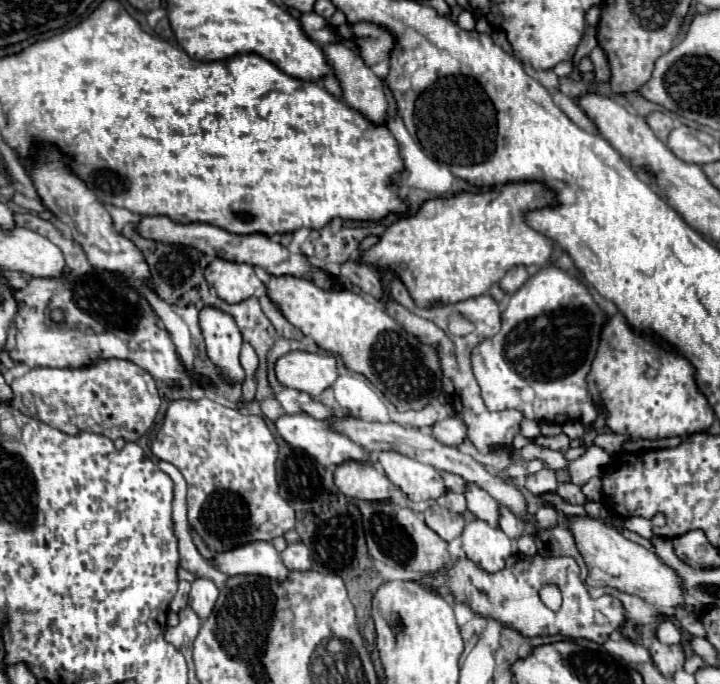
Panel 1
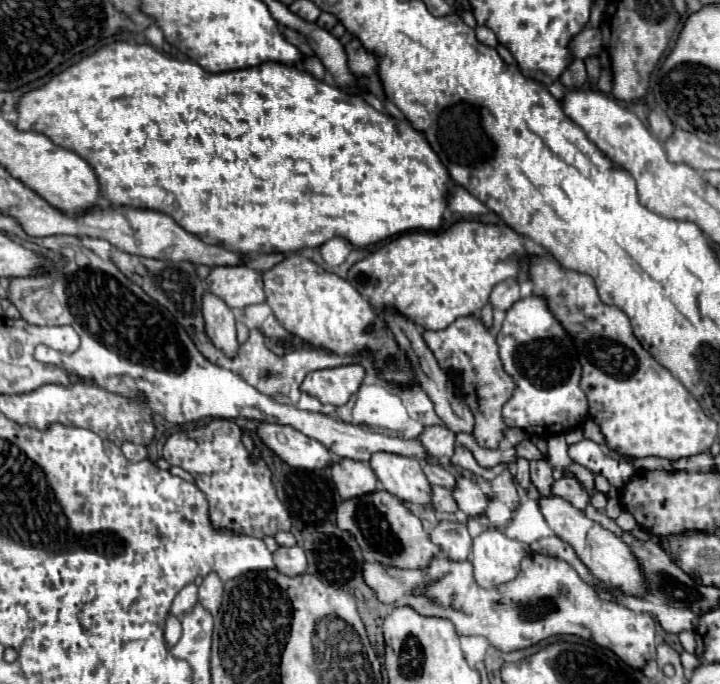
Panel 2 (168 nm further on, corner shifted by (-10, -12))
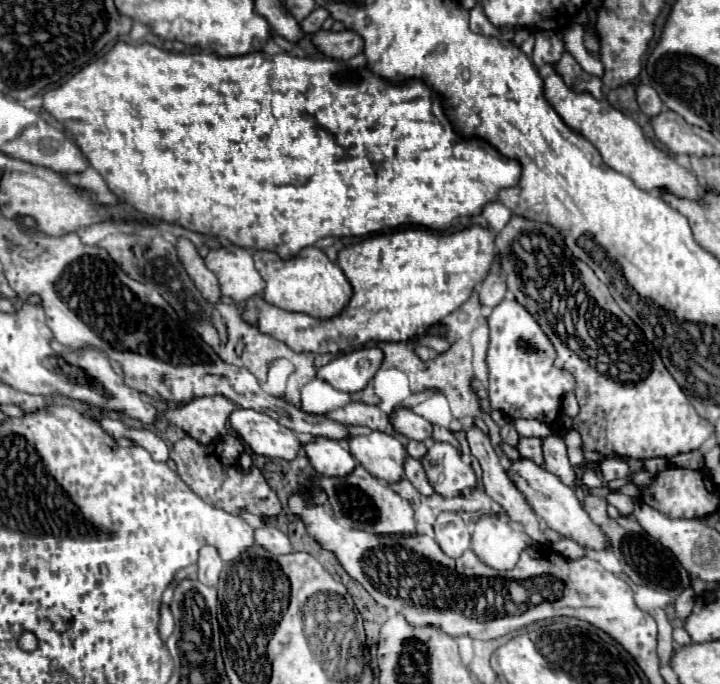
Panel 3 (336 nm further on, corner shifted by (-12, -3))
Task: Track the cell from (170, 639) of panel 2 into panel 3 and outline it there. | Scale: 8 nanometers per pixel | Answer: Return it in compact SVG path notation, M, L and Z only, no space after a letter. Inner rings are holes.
M168 605L160 607L160 625L158 625L158 631L160 631L162 641L166 641L172 635L172 631L174 631L174 619L172 619L172 613L170 613Z

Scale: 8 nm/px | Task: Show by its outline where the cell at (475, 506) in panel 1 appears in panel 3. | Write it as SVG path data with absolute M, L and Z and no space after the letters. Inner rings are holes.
M436 441L428 449L428 455L424 455L422 465L432 489L444 497L454 497L462 493L464 487L476 485L476 475L470 463L466 463L460 451L448 443Z

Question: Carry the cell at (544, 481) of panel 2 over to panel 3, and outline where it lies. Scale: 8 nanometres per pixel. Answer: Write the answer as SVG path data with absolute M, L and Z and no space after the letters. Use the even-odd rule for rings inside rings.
M520 437L516 451L520 453L520 457L526 457L526 459L538 463L538 465L544 463L544 459L542 459L542 439L538 439L538 437L530 437L530 439Z

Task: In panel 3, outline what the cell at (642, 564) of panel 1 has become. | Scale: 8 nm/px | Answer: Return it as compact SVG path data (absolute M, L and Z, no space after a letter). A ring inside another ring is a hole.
M510 459L510 467L506 469L508 477L514 481L514 485L518 487L518 491L526 497L528 505L536 511L536 515L540 519L544 519L544 523L560 533L562 537L574 539L576 543L584 545L584 547L592 547L592 549L606 549L610 543L604 537L604 533L600 531L598 525L592 523L592 519L588 517L588 513L582 509L574 489L570 489L568 485L564 485L560 479L556 479L556 475L552 475L550 471L546 471L542 465L532 463L530 459Z

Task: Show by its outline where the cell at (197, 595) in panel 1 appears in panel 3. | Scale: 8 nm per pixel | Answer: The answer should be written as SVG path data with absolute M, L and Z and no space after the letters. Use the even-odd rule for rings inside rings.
M204 545L200 549L198 555L198 579L206 585L216 585L218 583L218 575L222 571L222 559L216 551L216 547L212 545Z

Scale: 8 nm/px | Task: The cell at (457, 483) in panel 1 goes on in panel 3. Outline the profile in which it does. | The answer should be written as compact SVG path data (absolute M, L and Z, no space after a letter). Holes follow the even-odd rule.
M410 439L408 445L406 445L406 451L408 451L410 457L422 459L422 457L426 455L426 445L424 445L424 441L414 441L414 439Z

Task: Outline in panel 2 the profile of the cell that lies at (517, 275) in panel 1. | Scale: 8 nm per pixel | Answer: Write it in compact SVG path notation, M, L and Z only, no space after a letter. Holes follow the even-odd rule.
M506 280L506 282L500 282L492 294L490 294L490 304L496 308L496 310L508 310L514 302L520 300L520 284L518 280Z

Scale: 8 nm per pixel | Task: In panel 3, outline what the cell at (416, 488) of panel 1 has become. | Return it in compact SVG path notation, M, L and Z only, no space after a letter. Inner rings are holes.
M368 431L356 433L352 439L344 441L352 457L376 479L396 483L404 477L404 461L408 453L396 437L382 431Z

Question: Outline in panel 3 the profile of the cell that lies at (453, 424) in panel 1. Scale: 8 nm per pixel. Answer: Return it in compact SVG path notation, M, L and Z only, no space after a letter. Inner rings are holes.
M396 409L390 413L390 423L394 427L396 433L408 437L408 439L416 439L416 441L426 441L428 437L432 437L432 423L426 421L424 417L412 413L410 409Z

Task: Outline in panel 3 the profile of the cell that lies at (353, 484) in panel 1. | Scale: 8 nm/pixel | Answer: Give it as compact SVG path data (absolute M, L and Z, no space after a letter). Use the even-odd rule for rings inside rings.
M316 439L310 443L304 443L304 453L312 467L328 477L344 477L348 475L354 467L356 461L346 449L344 443L336 439Z

